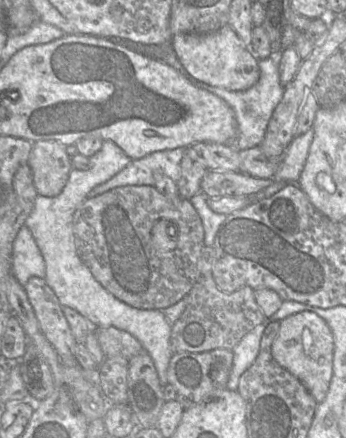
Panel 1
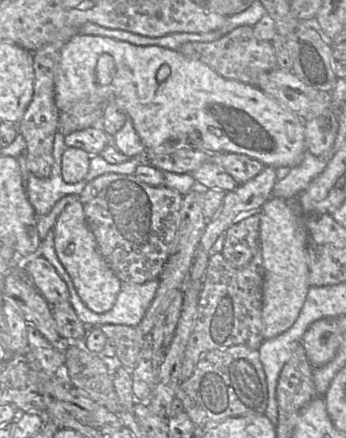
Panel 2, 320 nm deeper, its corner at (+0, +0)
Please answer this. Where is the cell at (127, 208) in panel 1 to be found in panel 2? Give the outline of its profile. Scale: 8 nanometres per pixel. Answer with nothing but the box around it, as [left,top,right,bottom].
[78,173,183,284]

